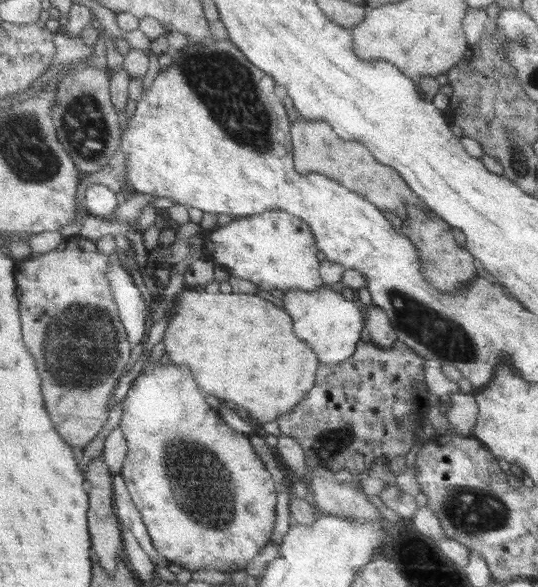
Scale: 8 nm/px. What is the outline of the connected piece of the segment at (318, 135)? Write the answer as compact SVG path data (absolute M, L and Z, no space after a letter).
M302 118L291 124L291 136L295 153L295 167L300 174L320 173L340 182L380 211L392 212L400 220L407 219L408 204L425 208L423 202L408 188L396 169L380 164L369 149L356 141L344 141L334 128L323 121Z

